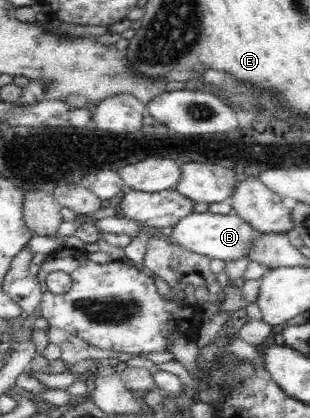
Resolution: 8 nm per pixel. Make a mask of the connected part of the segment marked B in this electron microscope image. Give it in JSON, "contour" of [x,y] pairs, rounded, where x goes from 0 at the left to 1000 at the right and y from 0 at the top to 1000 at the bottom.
{"contour":[[[674,505],[655,510],[616,507],[610,517],[584,522],[558,541],[545,567],[603,598],[677,620],[771,622],[771,617],[797,617],[797,608],[810,600],[810,589],[816,589],[810,579],[823,572],[823,548],[765,512],[700,514]]]}

